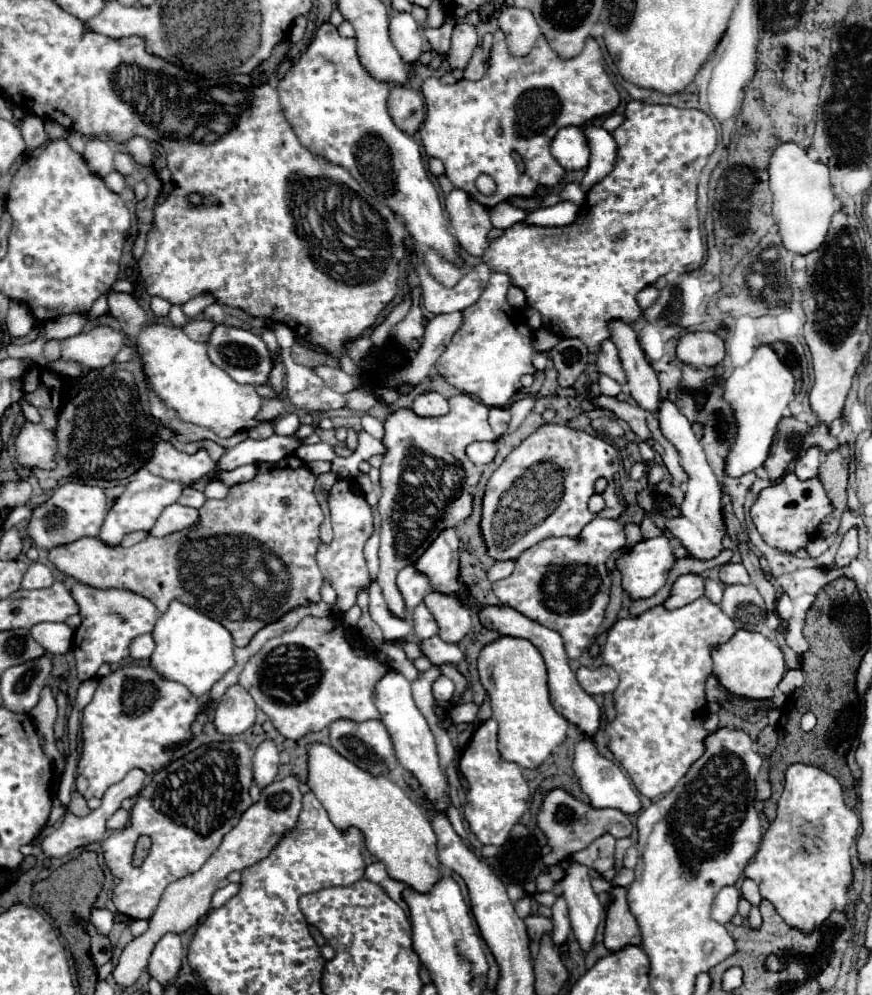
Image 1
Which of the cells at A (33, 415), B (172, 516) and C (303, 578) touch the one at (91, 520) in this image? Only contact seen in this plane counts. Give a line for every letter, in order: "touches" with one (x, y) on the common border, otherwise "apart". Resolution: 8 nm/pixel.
A: apart
B: apart
C: touches (71, 542)

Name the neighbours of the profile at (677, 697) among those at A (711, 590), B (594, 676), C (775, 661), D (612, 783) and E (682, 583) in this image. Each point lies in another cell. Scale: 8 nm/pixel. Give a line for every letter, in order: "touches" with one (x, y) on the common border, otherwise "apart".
A: touches (710, 600)
B: touches (616, 672)
C: touches (718, 646)
D: touches (629, 778)
E: touches (681, 606)

